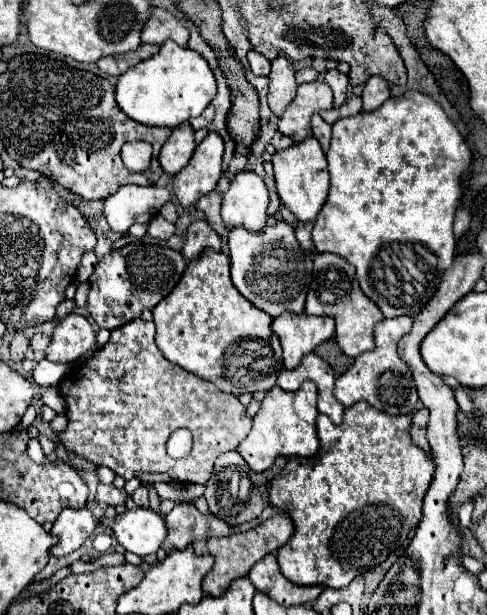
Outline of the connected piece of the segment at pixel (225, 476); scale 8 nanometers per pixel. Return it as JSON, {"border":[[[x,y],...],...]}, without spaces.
{"border":[[[230,450],[230,452],[224,452],[218,460],[216,460],[216,468],[210,476],[210,480],[206,482],[206,500],[208,500],[208,508],[214,516],[226,520],[228,524],[244,524],[244,522],[250,522],[250,520],[256,520],[262,510],[268,506],[268,486],[272,482],[272,478],[284,468],[286,464],[286,458],[278,458],[274,462],[274,468],[270,468],[268,472],[262,472],[262,474],[256,474],[256,472],[250,472],[250,468],[246,466],[244,458]]]}

